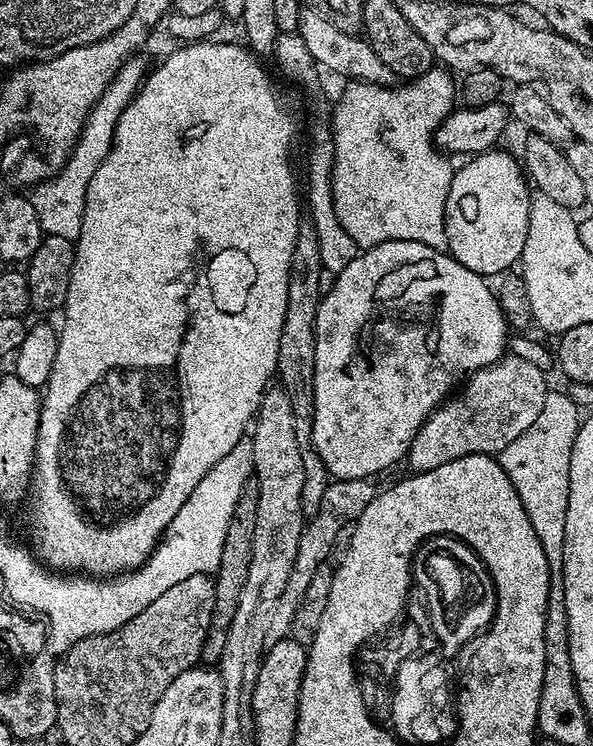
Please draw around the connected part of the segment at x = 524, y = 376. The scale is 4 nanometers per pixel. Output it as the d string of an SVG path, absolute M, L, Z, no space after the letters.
M505 354L477 368L463 381L464 389L462 384L459 391L428 412L427 419L416 428L406 451L406 464L412 467L409 469L413 473L425 472L463 456L498 454L506 450L538 418L546 391L544 376L535 364L526 362L523 354Z

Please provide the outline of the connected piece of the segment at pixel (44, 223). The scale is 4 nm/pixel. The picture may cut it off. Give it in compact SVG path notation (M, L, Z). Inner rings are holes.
M140 54L129 57L127 63L116 72L110 86L103 92L102 98L99 99L98 103L92 108L91 114L88 115L81 136L77 140L77 144L63 170L52 180L41 183L35 189L35 192L37 192L31 197L31 202L45 235L64 237L67 240L75 240L80 236L85 194L90 178L93 177L94 171L112 147L113 130L116 128L118 118L145 79L148 65L146 66L142 57L143 55Z

